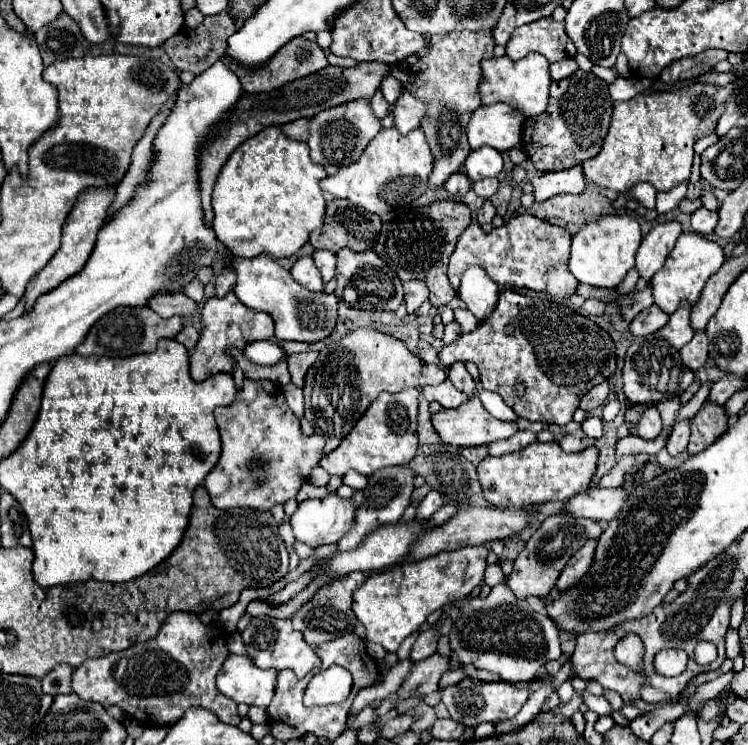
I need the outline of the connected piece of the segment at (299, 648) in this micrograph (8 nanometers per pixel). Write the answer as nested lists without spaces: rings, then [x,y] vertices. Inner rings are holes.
[[[257,615],[253,617],[251,625],[243,631],[243,641],[247,647],[247,655],[257,663],[261,669],[293,669],[297,677],[305,677],[313,669],[321,665],[321,659],[317,659],[317,653],[305,639],[301,637],[299,631],[291,627],[289,619],[275,619],[269,615]]]

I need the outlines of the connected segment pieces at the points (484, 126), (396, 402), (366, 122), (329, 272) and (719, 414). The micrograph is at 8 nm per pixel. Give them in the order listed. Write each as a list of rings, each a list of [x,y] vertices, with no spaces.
[[[497,103],[497,105],[481,105],[473,111],[471,121],[467,125],[467,139],[471,149],[479,149],[483,145],[495,147],[497,151],[509,151],[521,143],[521,125],[525,117],[521,111]]]
[[[417,389],[381,393],[369,405],[369,411],[365,411],[365,415],[357,421],[357,427],[353,427],[353,431],[341,441],[335,451],[323,455],[319,465],[329,475],[343,477],[351,469],[363,475],[371,475],[383,467],[409,463],[417,451],[417,395]]]
[[[365,99],[349,101],[341,107],[321,111],[315,117],[311,117],[311,123],[309,123],[309,133],[311,133],[309,147],[311,147],[313,163],[323,165],[325,171],[329,171],[329,175],[333,175],[343,165],[351,165],[353,161],[357,161],[361,151],[369,145],[369,141],[379,131],[381,131],[381,123],[373,115],[373,111],[369,107],[369,101],[365,101]]]
[[[321,249],[321,251],[315,251],[311,257],[313,257],[313,261],[315,261],[317,269],[321,271],[323,283],[331,281],[331,279],[333,279],[333,275],[335,275],[335,253]]]
[[[707,403],[693,417],[691,441],[689,441],[689,447],[687,447],[689,453],[695,455],[695,453],[703,451],[705,447],[709,447],[711,443],[715,443],[719,439],[719,435],[725,433],[725,425],[727,425],[727,417],[723,413],[723,407]]]

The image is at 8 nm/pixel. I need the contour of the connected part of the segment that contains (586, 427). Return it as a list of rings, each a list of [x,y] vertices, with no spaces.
[[[589,417],[589,419],[585,419],[583,425],[581,425],[581,429],[583,429],[583,433],[585,433],[587,437],[593,437],[593,439],[597,439],[597,437],[603,435],[603,423],[601,423],[599,417]]]

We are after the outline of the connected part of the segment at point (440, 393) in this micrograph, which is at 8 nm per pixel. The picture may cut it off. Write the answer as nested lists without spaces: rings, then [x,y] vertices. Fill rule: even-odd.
[[[445,379],[441,385],[435,387],[423,387],[423,395],[427,397],[427,401],[439,401],[445,409],[457,409],[469,399],[469,395],[455,389],[449,379]]]

